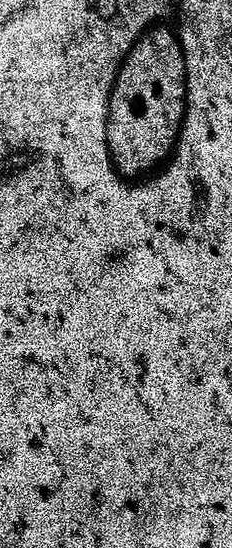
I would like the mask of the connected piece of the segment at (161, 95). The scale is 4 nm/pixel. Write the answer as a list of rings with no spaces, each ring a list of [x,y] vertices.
[[[165,25],[154,26],[147,37],[140,39],[131,49],[117,72],[117,80],[113,82],[113,94],[109,97],[109,157],[113,160],[114,168],[125,177],[145,177],[150,174],[148,171],[152,167],[160,168],[172,156],[177,140],[181,137],[181,124],[185,121],[185,93],[181,86],[185,73],[185,55],[181,51],[178,32],[168,31],[161,26]]]

